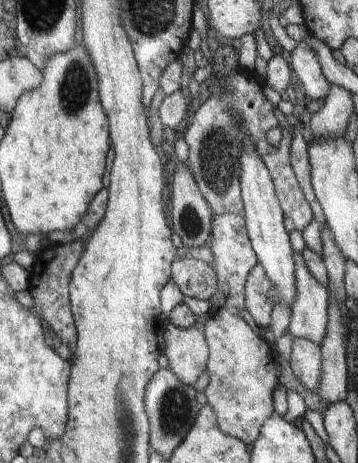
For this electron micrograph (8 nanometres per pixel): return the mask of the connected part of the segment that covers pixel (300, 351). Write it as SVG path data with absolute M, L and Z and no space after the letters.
M296 338L292 344L290 368L305 389L318 393L318 385L322 380L320 345L305 338Z

